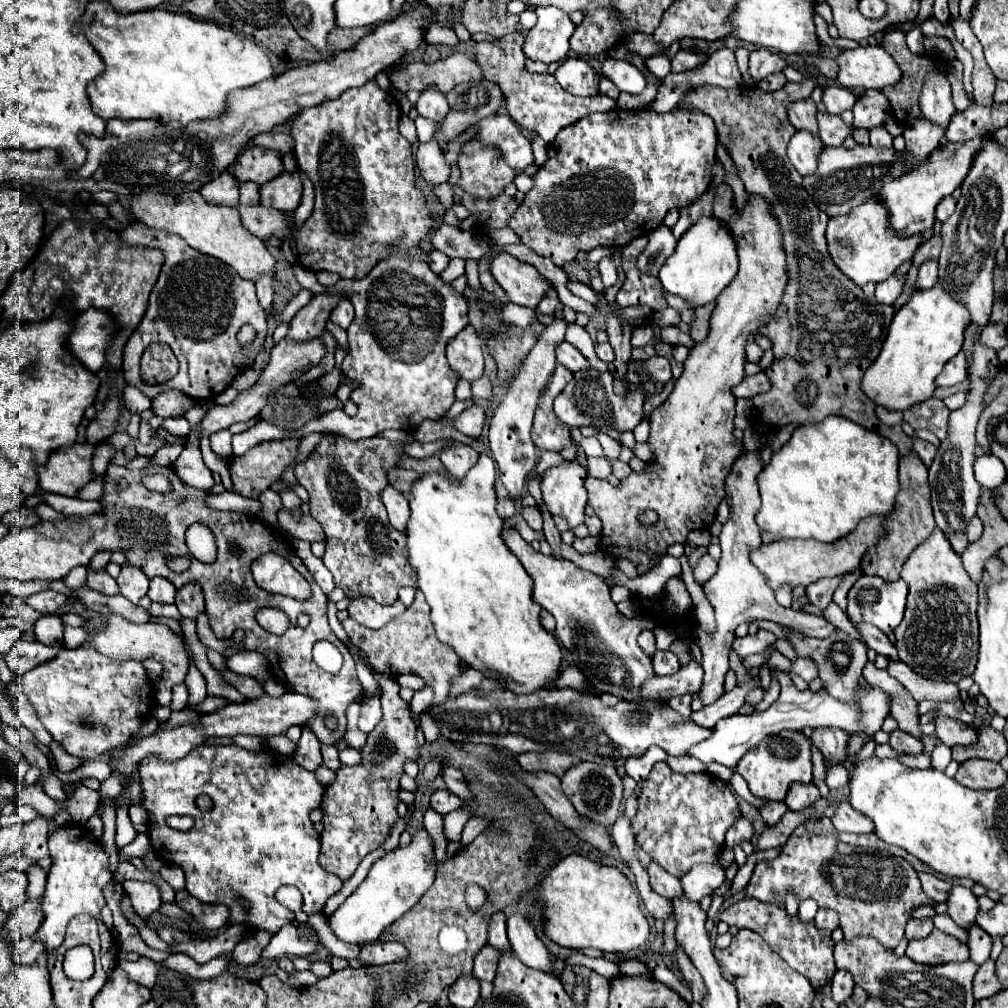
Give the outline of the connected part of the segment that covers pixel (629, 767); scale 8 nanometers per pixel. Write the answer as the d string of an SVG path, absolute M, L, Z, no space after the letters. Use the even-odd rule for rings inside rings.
M651 747L653 751L647 751L641 757L629 757L624 764L625 771L629 777L633 777L637 783L645 781L645 777L649 775L651 767L657 763L657 761L667 761L667 753L663 749L657 749L657 747Z

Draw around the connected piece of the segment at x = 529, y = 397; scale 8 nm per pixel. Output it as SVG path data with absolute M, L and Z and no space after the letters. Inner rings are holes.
M557 315L555 321L551 325L545 327L545 331L541 333L537 345L529 351L521 373L517 375L517 379L511 385L511 391L503 397L501 405L497 407L491 427L489 427L489 447L493 451L493 457L497 461L499 467L499 477L505 485L505 489L509 491L509 497L515 501L515 515L523 513L523 503L521 503L521 495L523 495L523 487L527 481L527 475L533 471L535 461L537 461L537 451L535 445L531 441L531 427L533 427L533 413L537 409L537 395L539 389L545 385L549 373L555 369L555 345L563 341L567 323Z

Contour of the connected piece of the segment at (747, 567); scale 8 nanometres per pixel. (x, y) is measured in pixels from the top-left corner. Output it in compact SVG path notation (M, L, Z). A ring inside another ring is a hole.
M747 451L745 455L741 455L735 463L731 473L725 479L725 491L727 491L727 503L731 507L729 519L721 529L719 535L719 545L723 549L723 555L719 559L719 569L717 575L711 577L705 585L703 591L709 599L709 603L715 609L715 621L717 621L717 629L713 633L707 633L699 627L693 629L693 639L699 645L701 653L703 653L703 669L705 669L705 677L703 677L703 687L699 691L701 701L705 705L717 701L717 697L721 697L723 691L723 679L725 673L729 671L729 651L731 645L735 641L735 629L749 617L755 619L769 619L775 621L779 625L789 625L791 629L797 629L809 637L817 637L817 639L825 639L829 635L833 635L837 631L837 627L833 627L825 617L817 617L817 615L807 615L803 611L795 611L795 609L785 609L775 601L775 593L769 589L765 577L759 573L759 569L749 561L749 549L761 545L761 531L755 523L755 513L761 507L761 499L759 499L759 491L757 491L757 475L761 473L763 465L761 465L761 457L757 451Z

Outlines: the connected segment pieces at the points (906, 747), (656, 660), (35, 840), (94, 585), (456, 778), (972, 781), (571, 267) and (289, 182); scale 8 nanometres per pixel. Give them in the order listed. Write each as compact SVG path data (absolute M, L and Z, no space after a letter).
M897 729L897 731L891 733L889 745L891 745L893 749L897 749L899 753L911 753L911 755L915 755L915 753L921 753L921 751L923 751L921 741L919 741L917 737L901 731L901 729Z
M657 649L653 655L653 667L655 667L657 675L673 675L673 673L677 673L677 669L681 665L679 665L679 659L673 651Z
M37 817L31 823L23 825L23 835L25 835L25 845L21 851L17 851L17 857L29 857L35 865L39 859L43 859L45 855L49 855L47 849L47 837L49 837L49 827L47 827L47 819L45 817Z
M99 571L99 573L87 573L87 587L93 589L93 591L99 591L103 595L119 595L119 589L117 589L117 583L113 577L109 577L105 571Z
M443 767L441 775L443 775L449 791L459 795L461 799L467 799L467 801L471 799L471 793L469 793L469 789L467 789L467 785L463 781L463 773L459 769L455 769L455 767Z
M969 759L961 763L955 781L971 789L997 789L1007 781L1007 773L995 761Z
M579 261L565 263L565 265L563 265L563 271L567 273L569 281L577 281L577 283L585 283L585 285L589 285L589 279L591 279L589 269L587 269L587 267L583 267Z
M281 173L273 181L267 181L261 185L261 205L273 207L283 213L293 213L301 201L303 183L299 179L299 173Z

